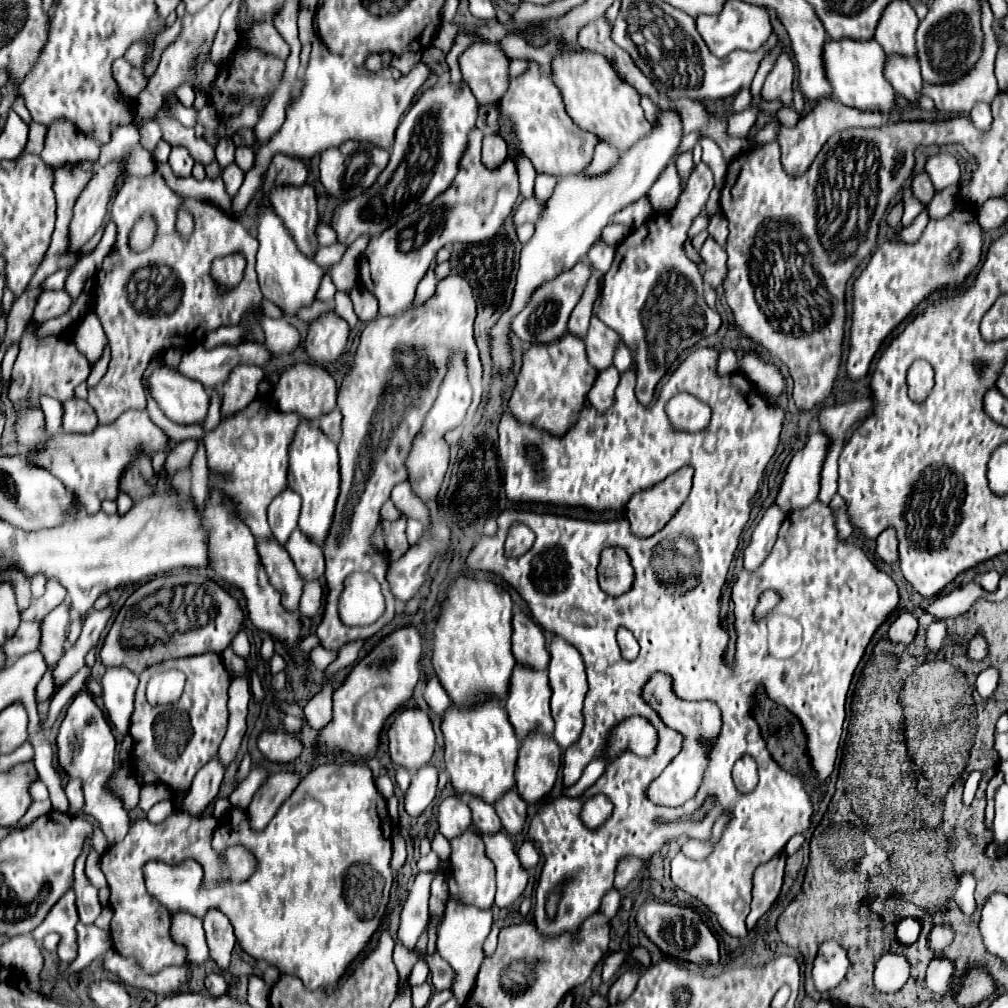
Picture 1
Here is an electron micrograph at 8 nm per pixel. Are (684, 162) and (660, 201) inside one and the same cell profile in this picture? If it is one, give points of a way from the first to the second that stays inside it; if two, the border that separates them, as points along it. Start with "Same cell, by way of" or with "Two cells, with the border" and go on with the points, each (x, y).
Two cells, with the border (673, 162), (676, 164), (679, 175), (681, 176), (681, 184), (683, 184), (684, 190)

